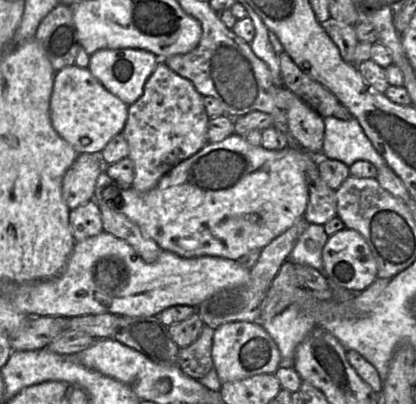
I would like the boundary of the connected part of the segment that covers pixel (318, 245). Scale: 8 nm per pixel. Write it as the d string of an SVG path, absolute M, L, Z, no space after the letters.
M310 224L299 236L289 259L295 264L311 266L326 277L322 250L328 238L323 225Z

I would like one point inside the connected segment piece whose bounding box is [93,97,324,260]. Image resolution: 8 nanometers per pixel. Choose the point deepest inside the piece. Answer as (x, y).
(231, 197)

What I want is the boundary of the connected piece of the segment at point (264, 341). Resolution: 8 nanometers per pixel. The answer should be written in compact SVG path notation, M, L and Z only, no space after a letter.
M237 321L220 325L214 331L212 360L221 383L260 374L273 374L282 365L280 351L260 321Z

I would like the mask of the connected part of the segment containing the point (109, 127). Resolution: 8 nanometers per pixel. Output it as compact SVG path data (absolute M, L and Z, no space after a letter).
M74 64L55 73L50 99L51 123L78 154L101 154L107 143L123 131L127 116L128 105L106 90L88 68Z

